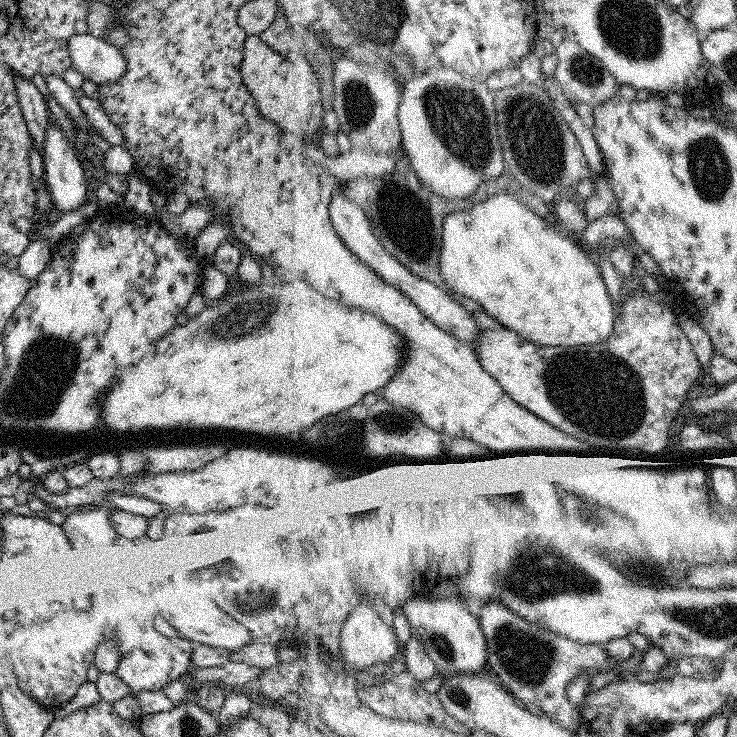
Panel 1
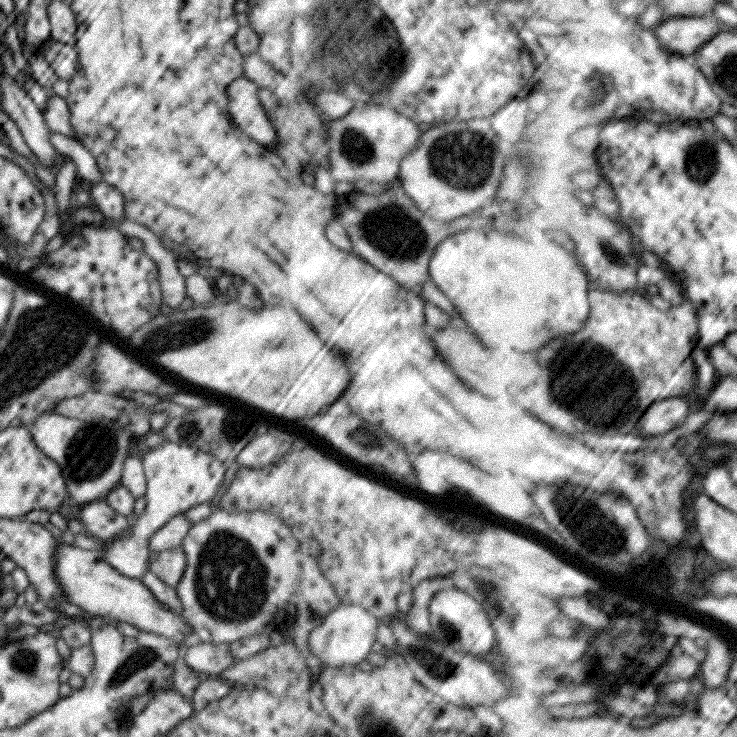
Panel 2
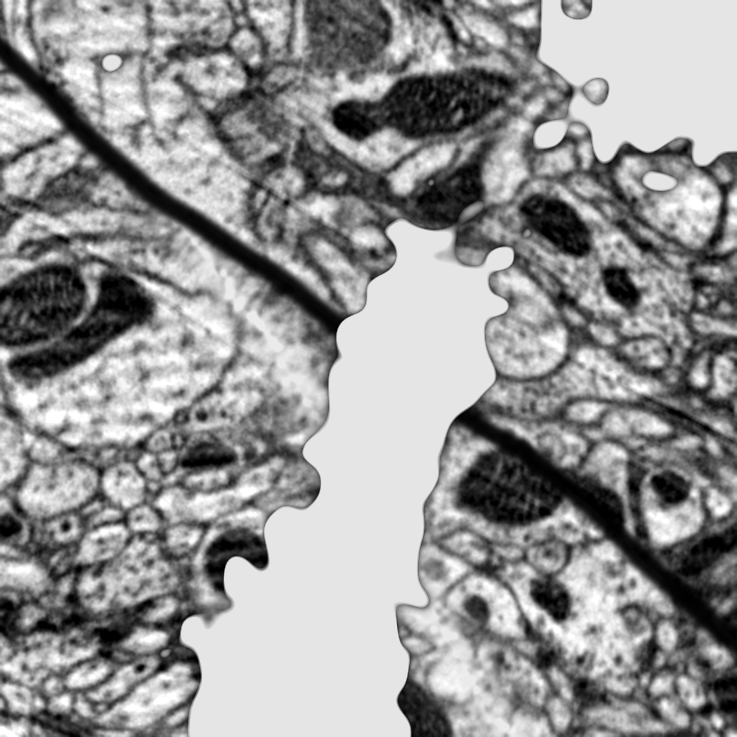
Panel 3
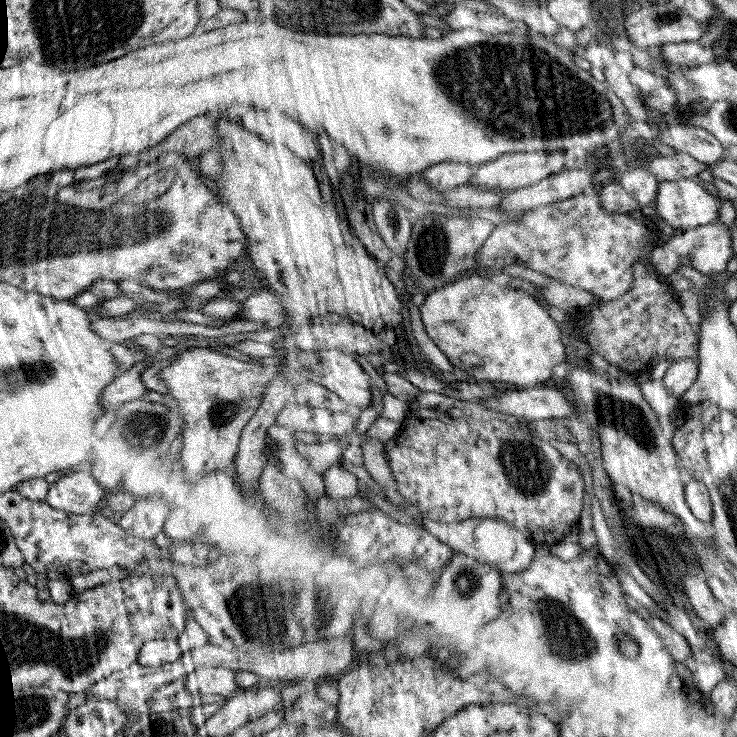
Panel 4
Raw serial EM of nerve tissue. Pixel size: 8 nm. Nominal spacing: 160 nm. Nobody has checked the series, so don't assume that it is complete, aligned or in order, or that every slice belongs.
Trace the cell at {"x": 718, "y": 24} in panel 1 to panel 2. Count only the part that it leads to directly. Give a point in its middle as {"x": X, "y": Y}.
{"x": 683, "y": 37}

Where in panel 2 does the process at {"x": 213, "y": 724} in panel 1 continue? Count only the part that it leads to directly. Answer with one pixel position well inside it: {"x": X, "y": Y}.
{"x": 147, "y": 732}

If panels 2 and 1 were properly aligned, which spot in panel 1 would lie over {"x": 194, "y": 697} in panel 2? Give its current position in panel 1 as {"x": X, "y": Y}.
{"x": 211, "y": 690}

